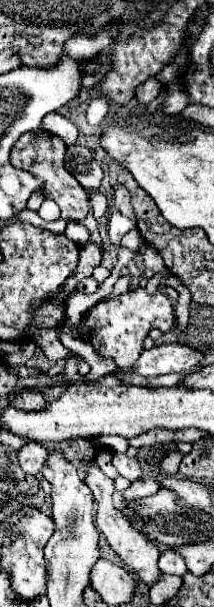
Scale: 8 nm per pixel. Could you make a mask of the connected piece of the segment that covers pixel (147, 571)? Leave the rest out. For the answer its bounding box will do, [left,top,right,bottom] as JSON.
[84,464,160,586]

